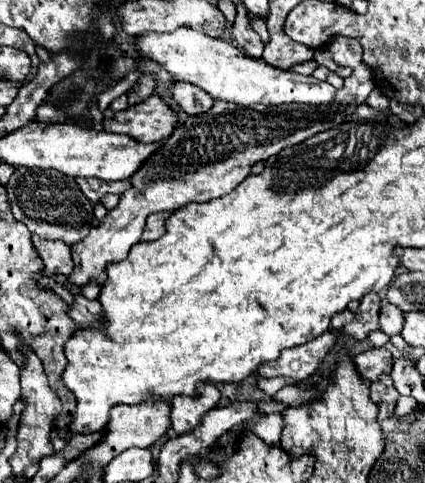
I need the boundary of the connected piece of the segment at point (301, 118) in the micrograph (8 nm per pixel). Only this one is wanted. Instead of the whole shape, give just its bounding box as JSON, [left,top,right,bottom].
[66,41,366,287]

